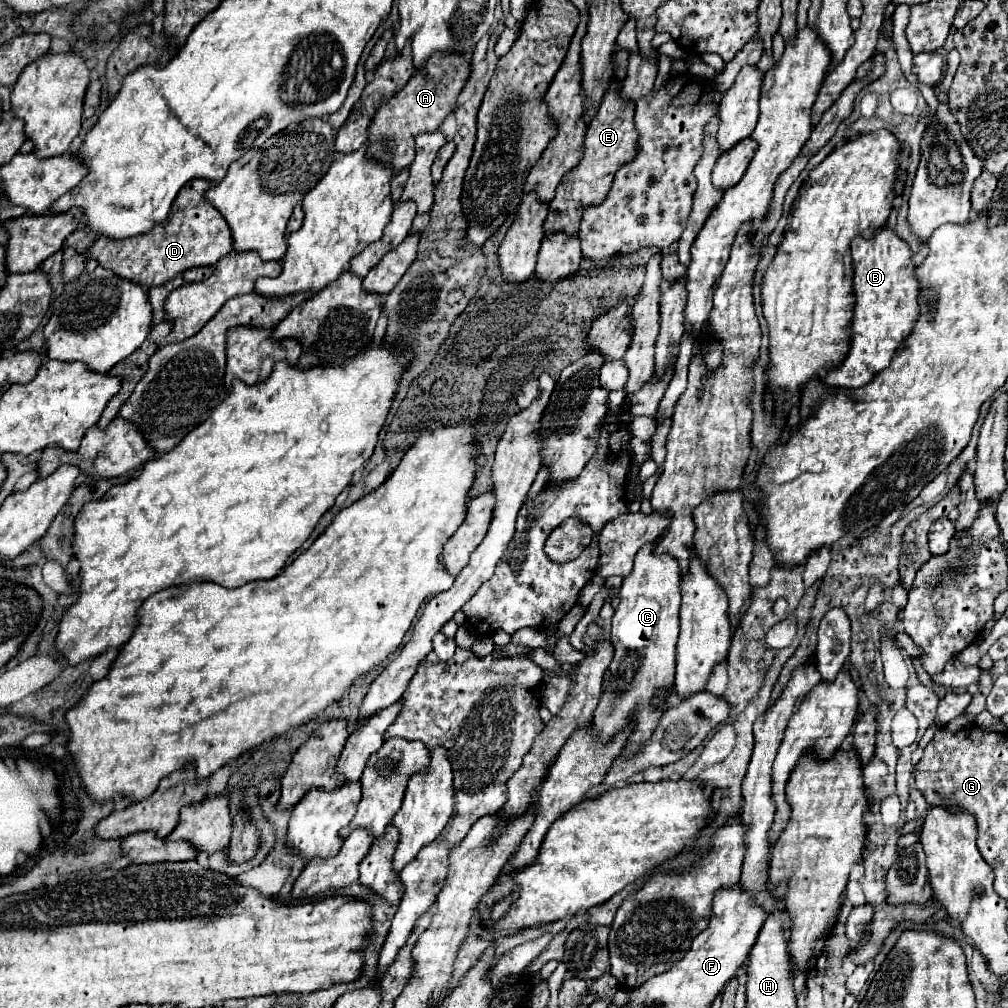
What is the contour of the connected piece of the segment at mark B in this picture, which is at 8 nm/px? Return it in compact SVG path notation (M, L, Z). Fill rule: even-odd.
M886 226L880 228L872 238L856 236L852 240L854 318L850 322L850 350L842 364L826 372L824 382L828 386L848 390L862 388L874 378L876 372L890 364L898 344L910 334L910 328L920 312L920 280L916 278L916 266L910 256L910 246Z

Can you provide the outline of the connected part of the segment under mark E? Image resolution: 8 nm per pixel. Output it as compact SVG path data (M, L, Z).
M614 92L614 96L604 96L596 118L588 124L584 140L584 156L580 164L572 168L568 174L564 174L560 186L556 188L556 196L548 206L550 210L544 222L544 236L552 236L556 232L574 236L578 232L584 210L588 206L596 206L608 196L614 174L626 160L632 160L636 152L636 140L638 132L634 128L634 104L618 100L618 92Z

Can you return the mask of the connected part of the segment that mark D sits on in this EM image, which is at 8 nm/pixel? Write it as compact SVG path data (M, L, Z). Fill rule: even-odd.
M204 179L187 182L182 192L178 192L178 200L174 200L166 224L158 224L158 228L146 236L122 240L122 244L114 244L114 240L96 240L88 250L88 258L96 260L102 268L112 270L116 276L146 288L162 286L190 268L214 266L222 256L230 254L230 228L226 228L218 210L212 204L206 204L202 196L213 185Z

